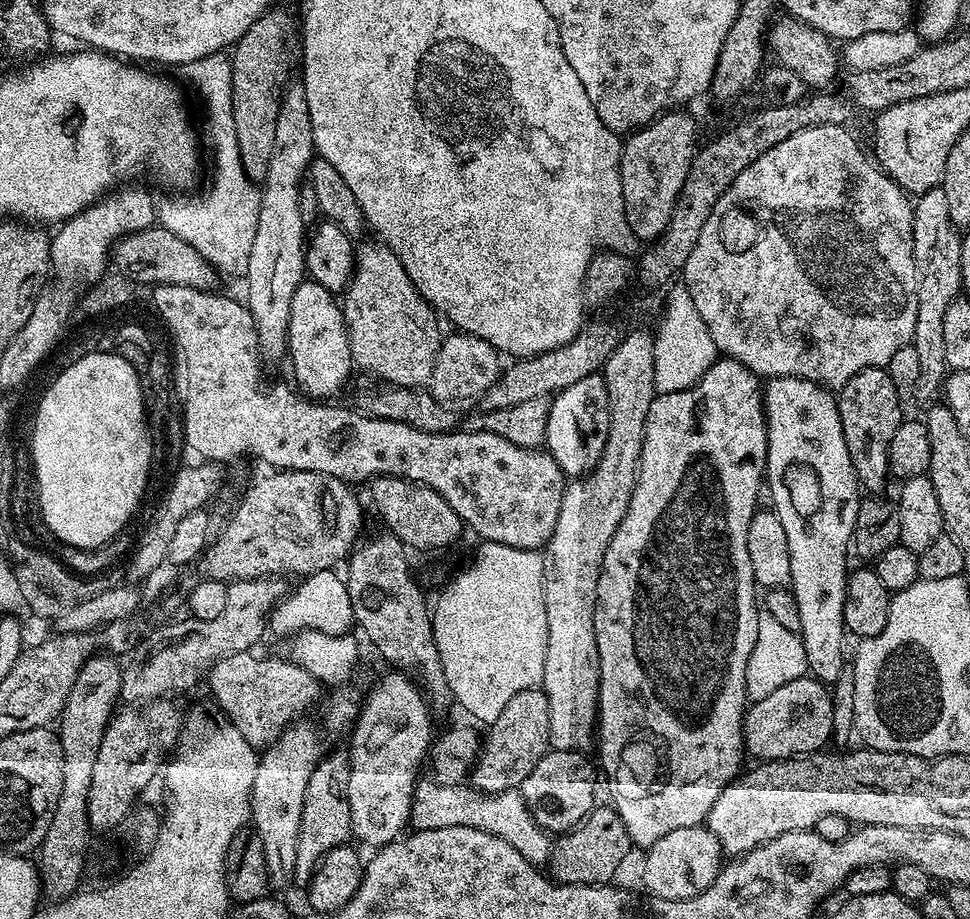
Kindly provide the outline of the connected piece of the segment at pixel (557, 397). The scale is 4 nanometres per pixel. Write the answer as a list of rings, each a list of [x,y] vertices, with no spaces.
[[[597,374],[594,376],[587,376],[582,378],[582,382],[574,382],[574,386],[566,386],[561,392],[555,393],[552,397],[552,405],[550,406],[549,421],[546,422],[546,432],[544,444],[546,450],[554,458],[554,461],[558,464],[561,470],[564,472],[565,477],[568,478],[583,478],[596,467],[596,464],[600,460],[602,450],[606,446],[606,438],[608,437],[608,431],[610,430],[610,402],[608,401],[608,395],[606,394],[606,386],[604,385],[603,375]]]

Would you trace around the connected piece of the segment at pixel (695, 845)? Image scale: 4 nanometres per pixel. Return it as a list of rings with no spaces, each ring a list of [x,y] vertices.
[[[707,826],[670,830],[666,838],[647,849],[645,856],[648,857],[644,860],[644,884],[657,900],[694,898],[694,894],[702,894],[702,890],[714,882],[722,867],[720,843]]]

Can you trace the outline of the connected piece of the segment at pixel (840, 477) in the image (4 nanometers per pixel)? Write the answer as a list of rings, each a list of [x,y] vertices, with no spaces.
[[[774,376],[763,385],[762,395],[764,416],[768,419],[766,488],[772,491],[771,507],[786,530],[786,542],[790,542],[790,591],[798,602],[798,618],[802,618],[798,633],[802,660],[808,663],[807,671],[811,675],[826,686],[831,686],[842,674],[842,666],[846,663],[844,607],[850,575],[848,552],[850,556],[862,489],[850,462],[850,450],[846,450],[840,406],[837,397],[829,389],[797,376]]]

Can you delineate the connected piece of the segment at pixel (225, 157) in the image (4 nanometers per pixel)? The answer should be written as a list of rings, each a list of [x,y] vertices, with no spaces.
[[[225,53],[208,55],[193,63],[185,65],[182,72],[188,76],[200,94],[206,118],[204,128],[208,131],[208,144],[212,147],[212,160],[216,165],[212,168],[212,189],[201,196],[192,194],[176,194],[173,200],[161,203],[158,208],[159,227],[170,230],[170,234],[178,234],[182,242],[194,246],[194,250],[202,258],[206,258],[216,268],[217,273],[242,278],[250,266],[250,250],[254,247],[254,234],[258,231],[258,210],[260,209],[260,192],[257,185],[249,179],[242,166],[242,154],[238,154],[238,130],[234,130],[233,116],[233,70],[231,59]]]

